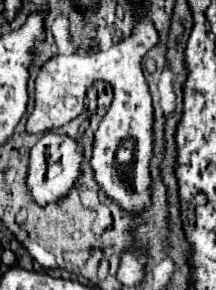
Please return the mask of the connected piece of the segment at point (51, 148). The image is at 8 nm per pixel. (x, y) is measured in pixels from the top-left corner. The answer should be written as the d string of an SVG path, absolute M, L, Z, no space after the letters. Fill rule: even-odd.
M53 131L46 132L33 145L33 149L29 153L29 171L27 171L25 183L31 193L33 203L37 203L39 207L45 207L49 203L57 203L57 201L65 199L81 175L81 161L83 161L83 155L81 155L81 151L77 151L75 139Z

